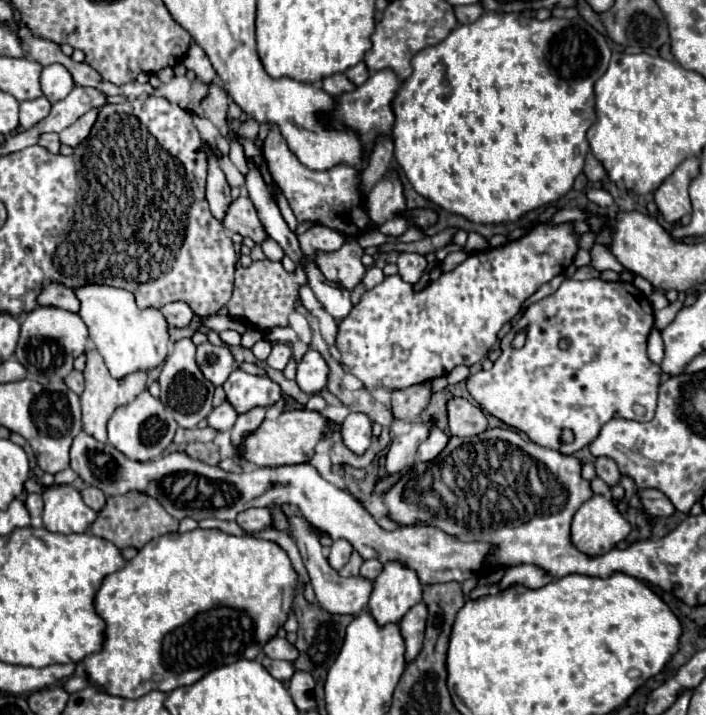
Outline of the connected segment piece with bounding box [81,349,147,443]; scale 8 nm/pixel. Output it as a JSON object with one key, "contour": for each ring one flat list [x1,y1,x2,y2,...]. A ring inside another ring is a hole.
{"contour":[[89,349,85,351,87,355,87,367,85,367,85,391,81,393,81,411,83,411,83,431,91,437,95,437,97,441,105,443,107,441,107,421,111,419,111,413,121,407,131,403,141,391,145,391,145,381,147,381,147,373,137,371,131,373,123,379,113,379,107,373,107,367,103,363,103,357,97,353,97,349]]}

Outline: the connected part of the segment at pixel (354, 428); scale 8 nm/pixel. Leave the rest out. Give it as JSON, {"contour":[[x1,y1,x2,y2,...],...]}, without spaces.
{"contour":[[351,413,343,423,341,437,347,449,363,455,371,445,371,419,363,413]]}

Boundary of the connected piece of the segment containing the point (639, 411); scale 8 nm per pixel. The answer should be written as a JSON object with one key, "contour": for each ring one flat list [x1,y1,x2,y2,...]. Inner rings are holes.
{"contour":[[565,279,553,295,527,307,521,321,501,339,501,357,489,371,469,375,467,389,487,413,501,419,509,427,523,431,533,443,571,455,589,445,599,435,601,427,613,417,651,421,655,415,661,367,651,363,647,357,647,337,651,329,653,307,633,283,613,283,603,279],[519,331,525,331,527,339,521,349,513,349,511,341],[563,337,569,341,567,349,559,347,559,341],[561,429,573,429,575,441,561,445]]}

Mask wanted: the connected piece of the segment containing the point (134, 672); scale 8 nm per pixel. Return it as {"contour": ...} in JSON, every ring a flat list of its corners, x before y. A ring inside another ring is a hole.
{"contour":[[195,529,189,533,167,533,163,537,157,537,153,541,149,541,139,553,137,557,133,557,121,571,115,571,111,575,105,577,101,589,97,591,95,597,95,607,97,613,105,619,107,629,105,629,105,643,103,649,99,653,93,653,89,657,85,657,85,667,87,667,87,675,91,679,93,685,101,687,103,691,111,693,111,695,119,695,119,697,127,697,127,699,139,699,145,693,159,689,159,691,173,691,177,687,183,685,193,685,195,681,199,681,203,675,207,675,211,669,235,663,239,659,257,659,263,651,263,645,277,635,277,631,285,625,289,613,291,613,291,605,295,599,295,589,297,589,297,581,299,575,293,569,287,553,273,541,265,541,253,535,227,535,219,529]]}

